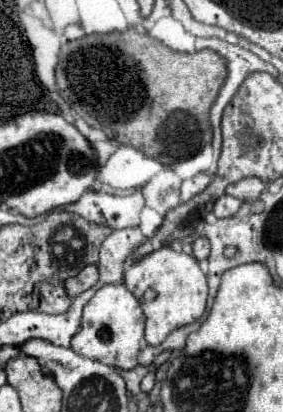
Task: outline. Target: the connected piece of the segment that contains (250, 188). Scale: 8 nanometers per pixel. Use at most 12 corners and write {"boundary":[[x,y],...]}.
{"boundary":[[241,179],[229,185],[241,201],[257,199],[265,183],[261,179]]}

